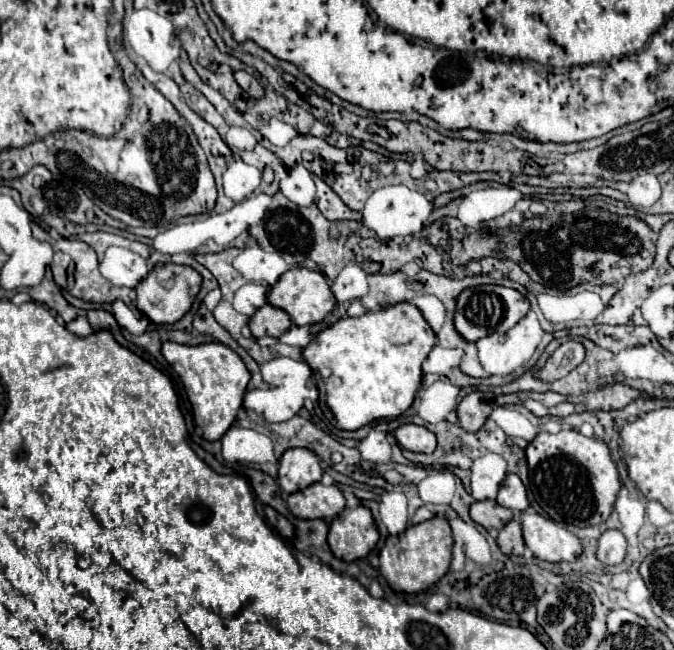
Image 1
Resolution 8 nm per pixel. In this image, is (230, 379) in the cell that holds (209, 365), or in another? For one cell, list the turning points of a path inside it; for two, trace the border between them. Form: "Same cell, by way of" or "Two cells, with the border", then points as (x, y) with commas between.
Same cell, by way of (215, 377)

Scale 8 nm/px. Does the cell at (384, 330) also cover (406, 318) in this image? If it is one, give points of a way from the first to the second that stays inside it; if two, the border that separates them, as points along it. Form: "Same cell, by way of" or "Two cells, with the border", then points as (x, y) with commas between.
Same cell, by way of (395, 326)

